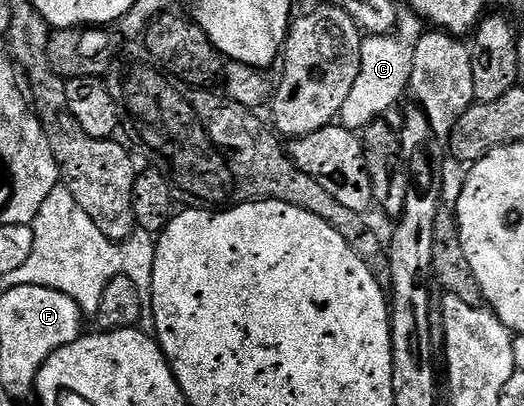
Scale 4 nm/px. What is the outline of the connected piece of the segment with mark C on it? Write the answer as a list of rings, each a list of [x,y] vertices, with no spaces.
[[[410,16],[396,18],[397,31],[394,37],[389,36],[389,33],[371,33],[371,36],[364,36],[360,40],[359,59],[356,62],[357,78],[354,79],[353,87],[338,115],[339,123],[344,129],[361,131],[368,122],[387,114],[385,112],[400,101],[403,93],[408,92],[416,45],[425,32],[422,18]]]

